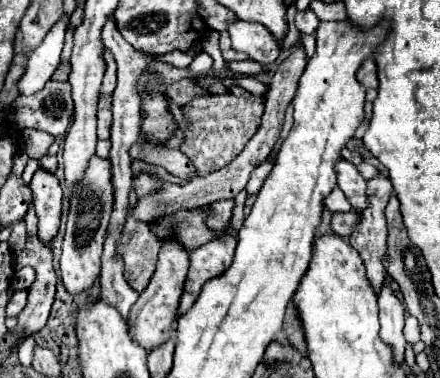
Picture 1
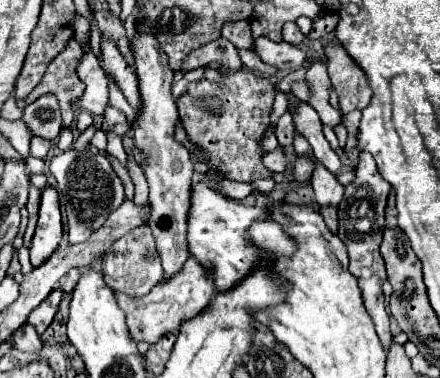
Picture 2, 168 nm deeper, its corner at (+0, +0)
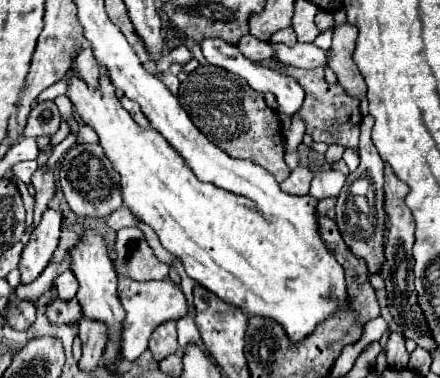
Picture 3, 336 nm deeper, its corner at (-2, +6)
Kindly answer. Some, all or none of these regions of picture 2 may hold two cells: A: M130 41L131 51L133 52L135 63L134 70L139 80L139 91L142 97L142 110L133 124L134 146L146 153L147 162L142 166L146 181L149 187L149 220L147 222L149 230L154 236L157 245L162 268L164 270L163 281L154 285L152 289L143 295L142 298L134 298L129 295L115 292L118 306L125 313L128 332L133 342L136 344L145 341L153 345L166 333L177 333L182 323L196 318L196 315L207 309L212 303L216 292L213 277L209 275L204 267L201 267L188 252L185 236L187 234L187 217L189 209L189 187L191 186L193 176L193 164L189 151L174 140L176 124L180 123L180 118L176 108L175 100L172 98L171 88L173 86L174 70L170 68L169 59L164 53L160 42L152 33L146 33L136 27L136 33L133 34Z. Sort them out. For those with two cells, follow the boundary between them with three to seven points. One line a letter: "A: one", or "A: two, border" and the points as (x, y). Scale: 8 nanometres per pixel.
A: two, border (190, 257), (174, 274), (164, 278)

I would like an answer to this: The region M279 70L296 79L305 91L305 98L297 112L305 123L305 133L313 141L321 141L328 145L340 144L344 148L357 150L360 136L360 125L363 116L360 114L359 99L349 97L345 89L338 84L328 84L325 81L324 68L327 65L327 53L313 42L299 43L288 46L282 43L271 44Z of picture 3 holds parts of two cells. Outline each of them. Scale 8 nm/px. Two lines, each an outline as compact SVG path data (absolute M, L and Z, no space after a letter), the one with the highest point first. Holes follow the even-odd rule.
M313 42L299 43L288 46L282 43L271 44L274 48L275 59L286 65L301 69L315 69L327 65L327 53Z
M277 60L279 70L284 72L289 77L296 79L298 84L302 86L305 91L305 98L297 112L305 123L305 133L312 137L313 141L321 141L328 145L340 144L344 148L353 148L357 150L360 136L360 125L363 116L360 114L359 99L349 97L345 89L338 84L328 84L325 81L324 68L325 66L318 66L315 69L301 69L286 65L284 62Z

